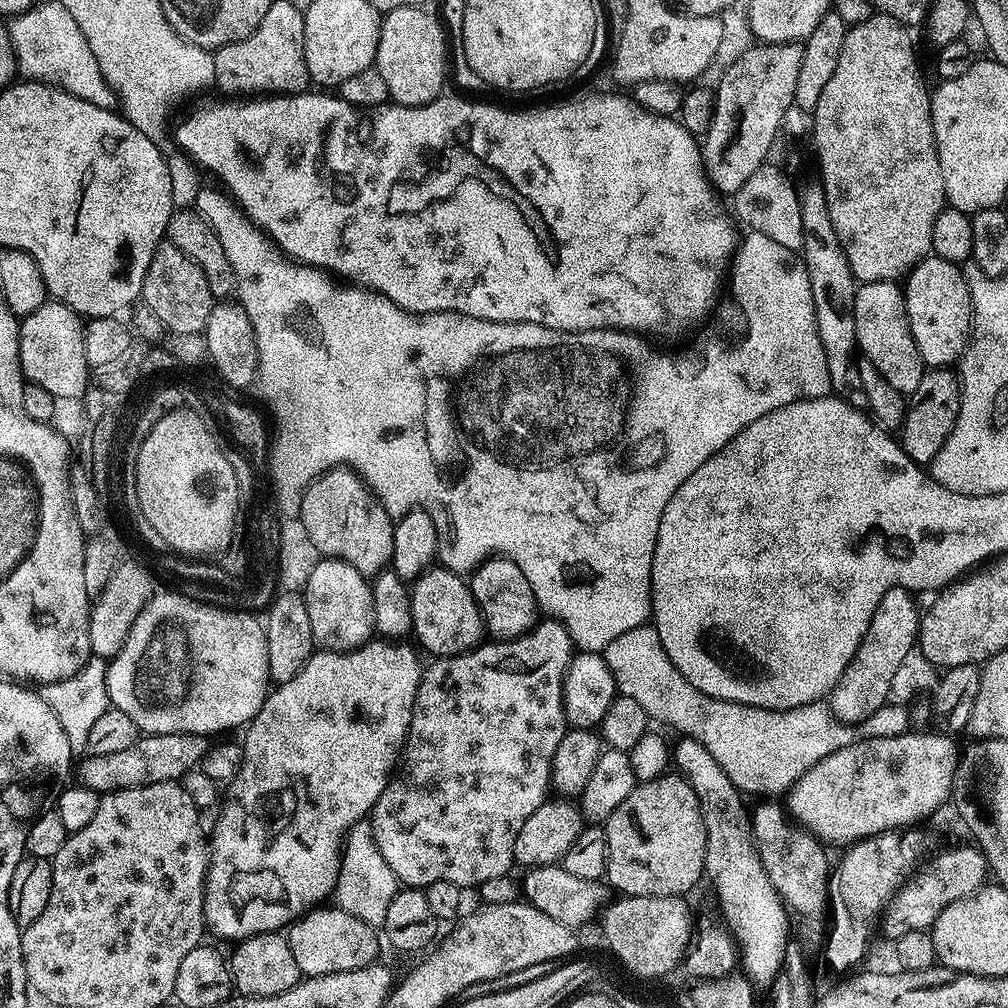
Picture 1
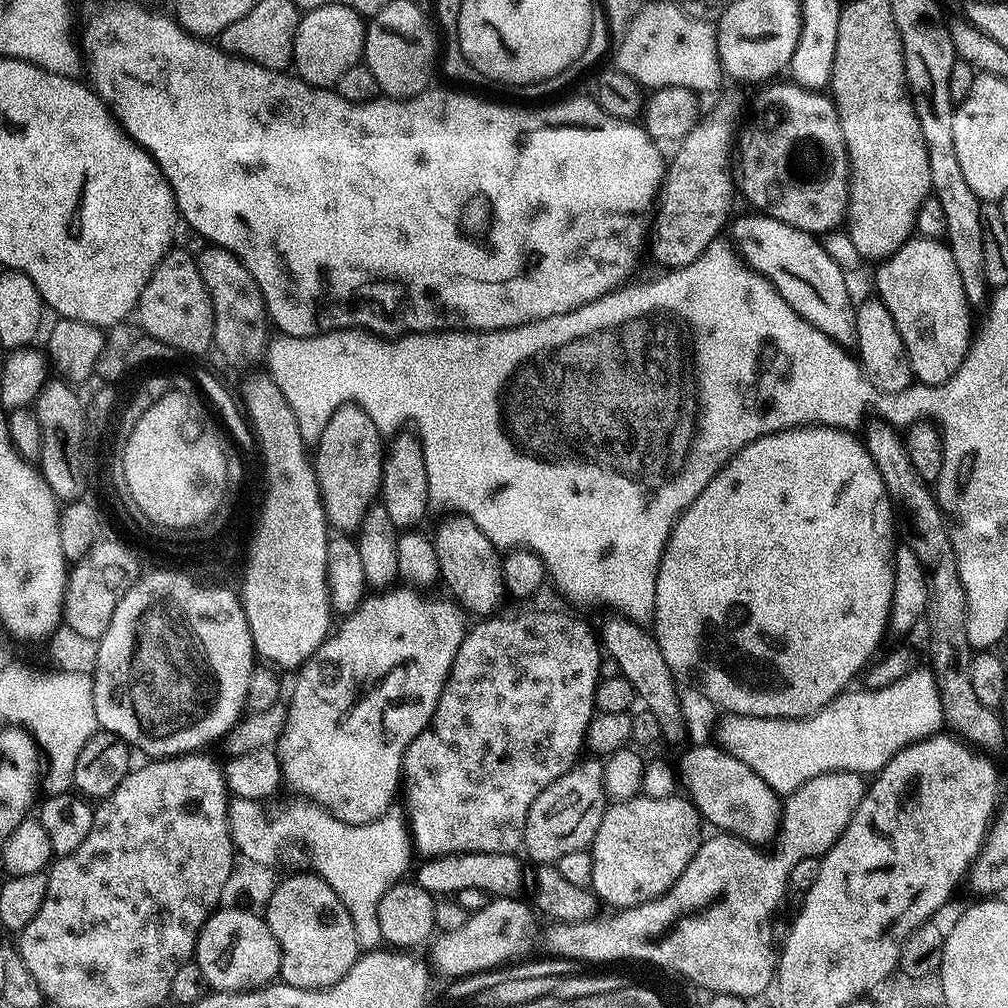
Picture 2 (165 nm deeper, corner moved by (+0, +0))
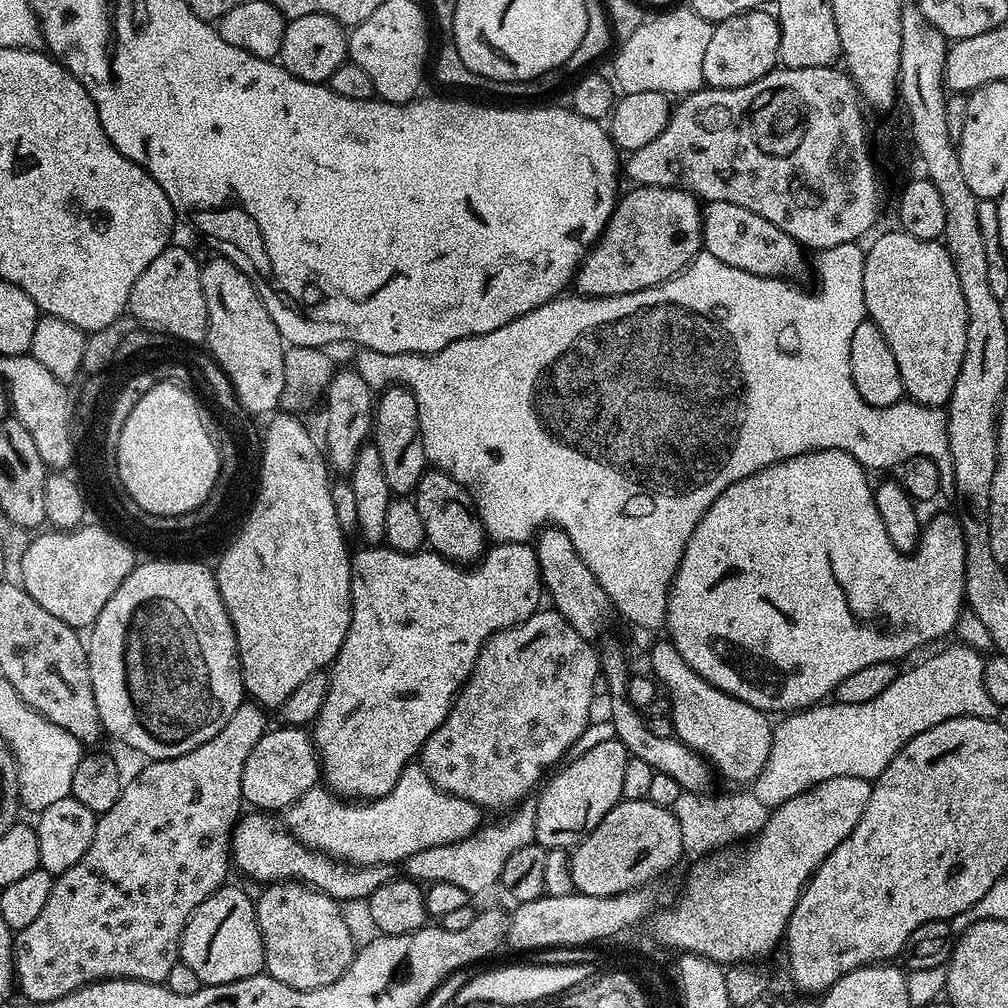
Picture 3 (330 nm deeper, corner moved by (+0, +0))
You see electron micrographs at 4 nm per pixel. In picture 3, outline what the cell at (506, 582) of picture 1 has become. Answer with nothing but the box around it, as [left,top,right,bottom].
[414,467,486,566]

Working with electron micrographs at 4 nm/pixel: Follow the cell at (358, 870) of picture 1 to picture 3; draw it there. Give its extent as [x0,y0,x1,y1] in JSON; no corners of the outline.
[283,762,481,865]

